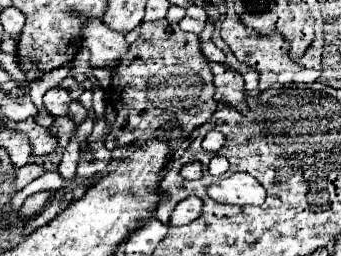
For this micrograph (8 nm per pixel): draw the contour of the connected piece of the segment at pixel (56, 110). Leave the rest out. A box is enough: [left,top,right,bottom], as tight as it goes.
[43,85,73,121]

